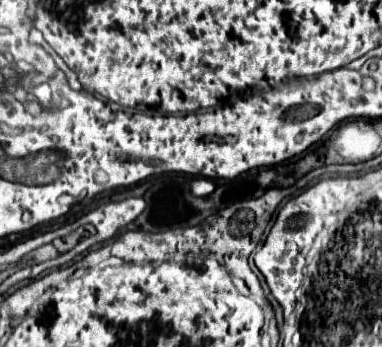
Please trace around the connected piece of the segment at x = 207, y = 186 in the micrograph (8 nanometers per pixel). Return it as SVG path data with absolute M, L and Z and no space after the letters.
M202 177L194 179L190 188L195 196L202 197L211 194L216 189L216 185L212 180Z

